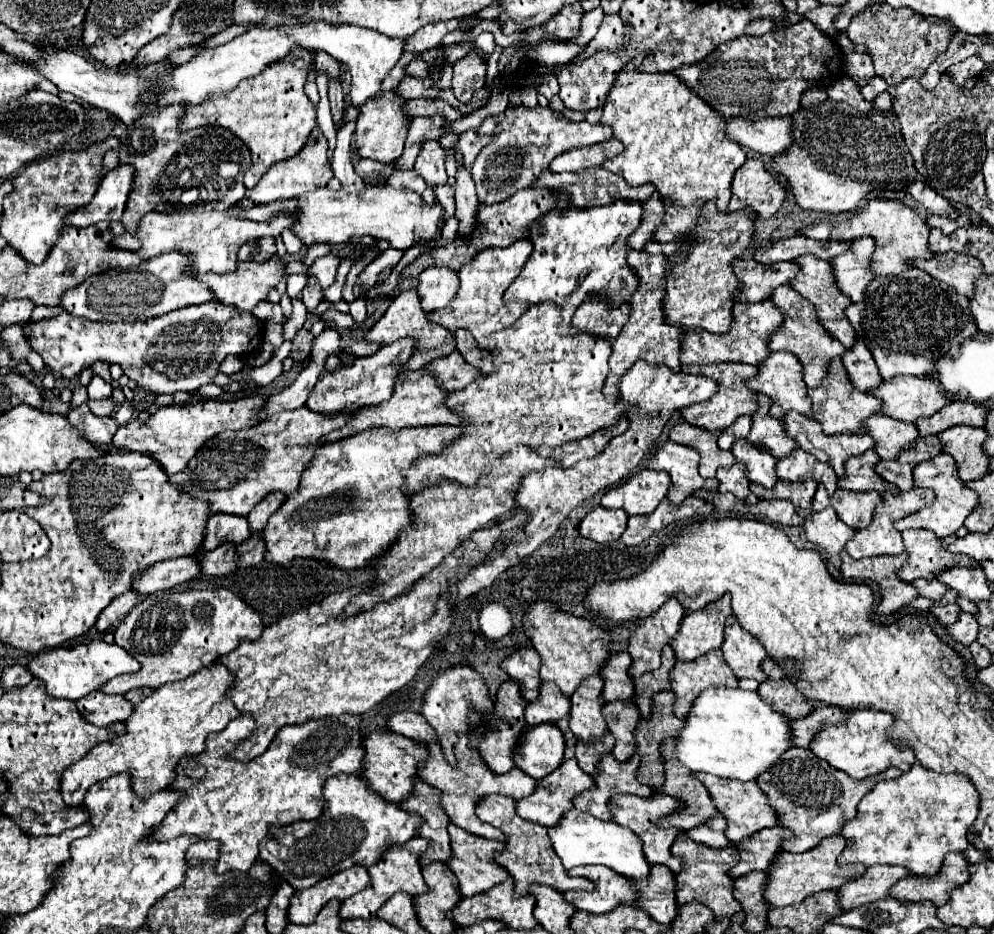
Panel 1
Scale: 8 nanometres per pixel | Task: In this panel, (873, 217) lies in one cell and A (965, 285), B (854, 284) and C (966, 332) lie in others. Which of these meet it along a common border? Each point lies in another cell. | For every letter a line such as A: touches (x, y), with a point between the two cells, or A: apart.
A: touches (920, 259)
B: touches (872, 252)
C: touches (894, 274)

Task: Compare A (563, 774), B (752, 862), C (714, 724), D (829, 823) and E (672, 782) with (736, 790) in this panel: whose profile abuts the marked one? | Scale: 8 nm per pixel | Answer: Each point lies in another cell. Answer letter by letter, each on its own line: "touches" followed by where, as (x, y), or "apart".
A: apart
B: touches (755, 832)
C: touches (724, 777)
D: touches (766, 801)
E: touches (706, 791)

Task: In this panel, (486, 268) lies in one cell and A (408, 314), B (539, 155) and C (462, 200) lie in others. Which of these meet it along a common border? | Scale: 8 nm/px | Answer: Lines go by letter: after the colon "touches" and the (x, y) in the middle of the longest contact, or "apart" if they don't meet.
A: touches (438, 324)
B: apart
C: apart

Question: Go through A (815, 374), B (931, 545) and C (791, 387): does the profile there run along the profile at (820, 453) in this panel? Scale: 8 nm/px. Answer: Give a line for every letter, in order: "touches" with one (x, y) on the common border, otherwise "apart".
A: apart
B: apart
C: touches (793, 411)

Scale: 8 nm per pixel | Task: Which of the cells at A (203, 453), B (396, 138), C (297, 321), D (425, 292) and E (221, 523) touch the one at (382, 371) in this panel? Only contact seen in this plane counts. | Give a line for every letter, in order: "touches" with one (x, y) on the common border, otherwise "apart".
A: touches (325, 415)
B: apart
C: apart
D: apart
E: apart

